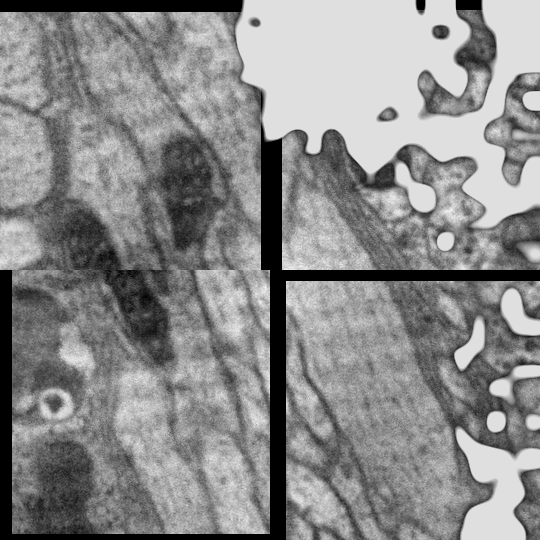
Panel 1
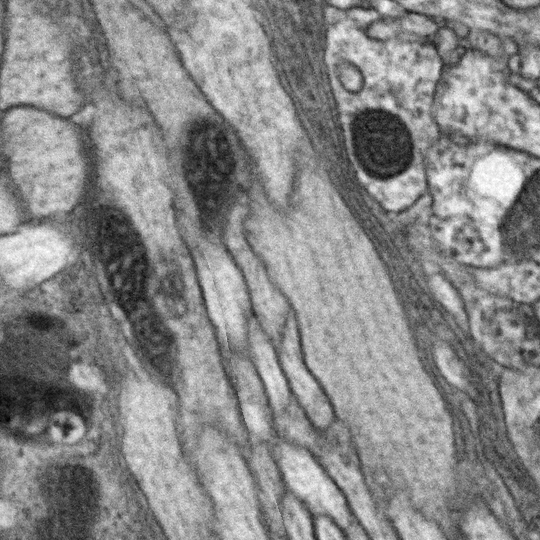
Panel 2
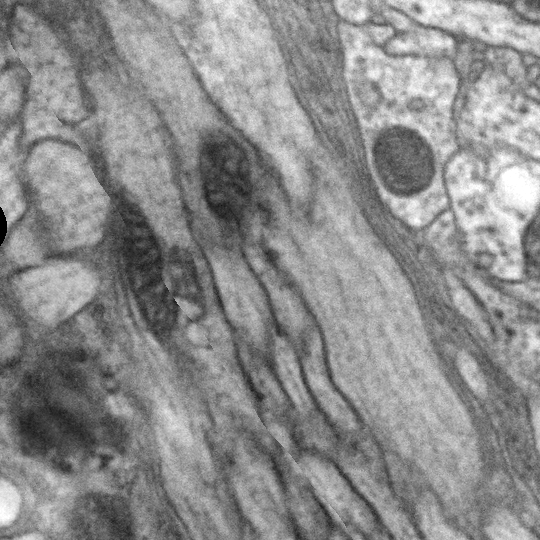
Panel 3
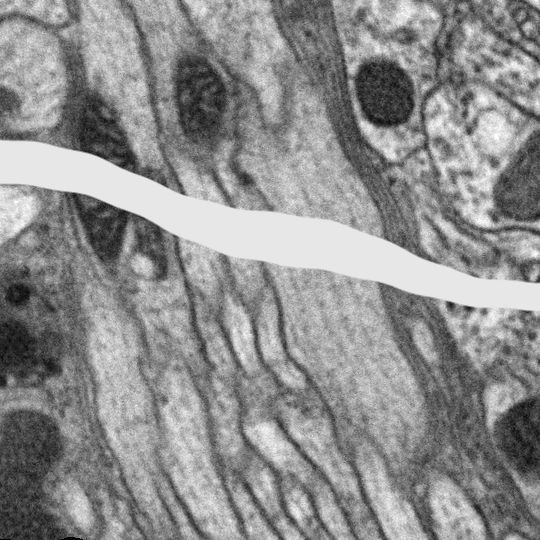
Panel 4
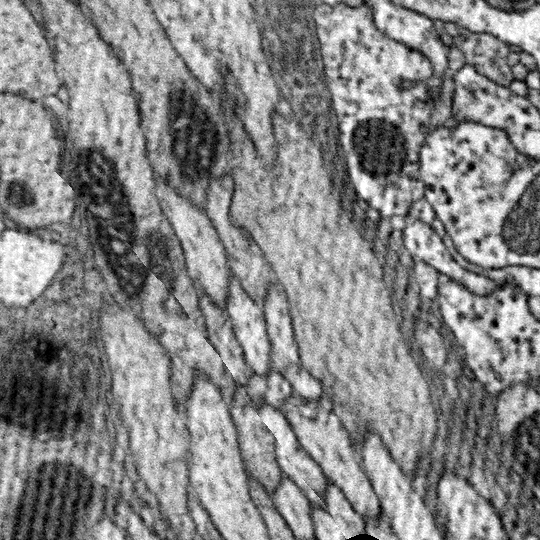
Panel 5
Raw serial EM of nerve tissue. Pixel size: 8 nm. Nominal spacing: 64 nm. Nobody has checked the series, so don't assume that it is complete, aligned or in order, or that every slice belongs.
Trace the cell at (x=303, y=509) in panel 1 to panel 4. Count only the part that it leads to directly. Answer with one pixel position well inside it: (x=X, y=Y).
(x=262, y=430)

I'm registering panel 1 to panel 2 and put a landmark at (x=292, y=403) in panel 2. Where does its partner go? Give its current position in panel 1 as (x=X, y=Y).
(x=293, y=415)

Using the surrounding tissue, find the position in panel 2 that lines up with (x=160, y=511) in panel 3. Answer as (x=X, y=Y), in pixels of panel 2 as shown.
(x=121, y=482)

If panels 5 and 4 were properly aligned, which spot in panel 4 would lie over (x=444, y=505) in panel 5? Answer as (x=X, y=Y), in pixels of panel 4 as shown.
(x=425, y=492)

